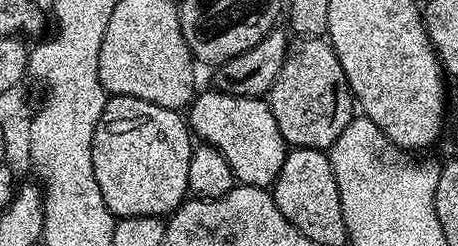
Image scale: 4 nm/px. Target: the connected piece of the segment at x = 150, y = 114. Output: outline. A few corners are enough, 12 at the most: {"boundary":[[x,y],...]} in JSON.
{"boundary":[[108,98],[93,173],[111,214],[170,216],[188,198],[179,111]]}

